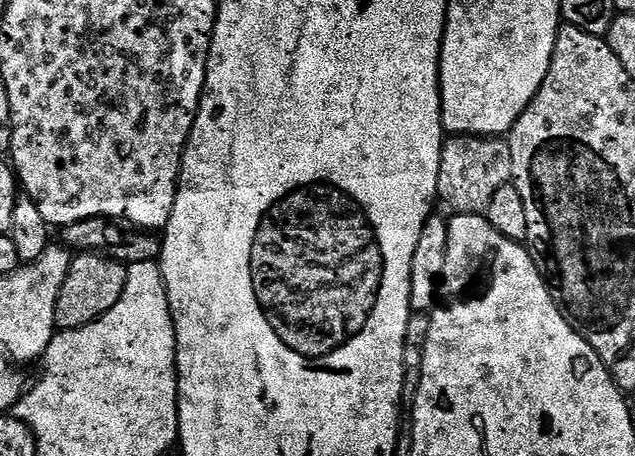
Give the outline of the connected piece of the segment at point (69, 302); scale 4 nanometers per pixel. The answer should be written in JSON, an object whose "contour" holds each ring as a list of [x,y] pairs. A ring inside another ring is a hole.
{"contour":[[[93,251],[76,254],[69,265],[69,277],[65,277],[65,285],[61,285],[61,297],[57,297],[56,328],[75,331],[109,313],[125,289],[126,276],[127,264],[111,258],[110,254]]]}

